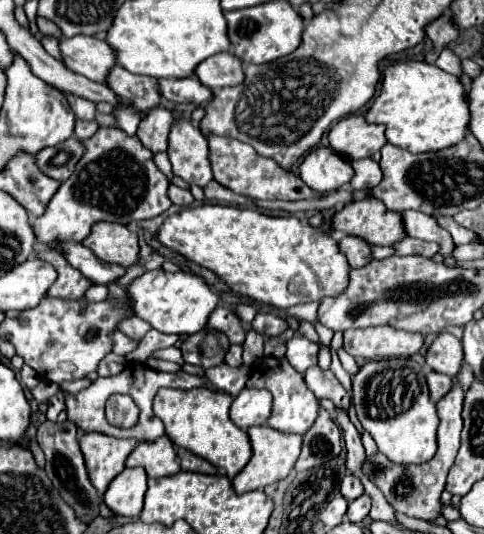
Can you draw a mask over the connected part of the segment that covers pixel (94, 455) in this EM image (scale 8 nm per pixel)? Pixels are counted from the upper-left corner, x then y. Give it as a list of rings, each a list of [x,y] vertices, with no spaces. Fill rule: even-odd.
[[[85,434],[81,438],[81,454],[97,494],[105,494],[109,482],[123,472],[125,460],[135,446],[137,440],[117,440],[105,434]]]

